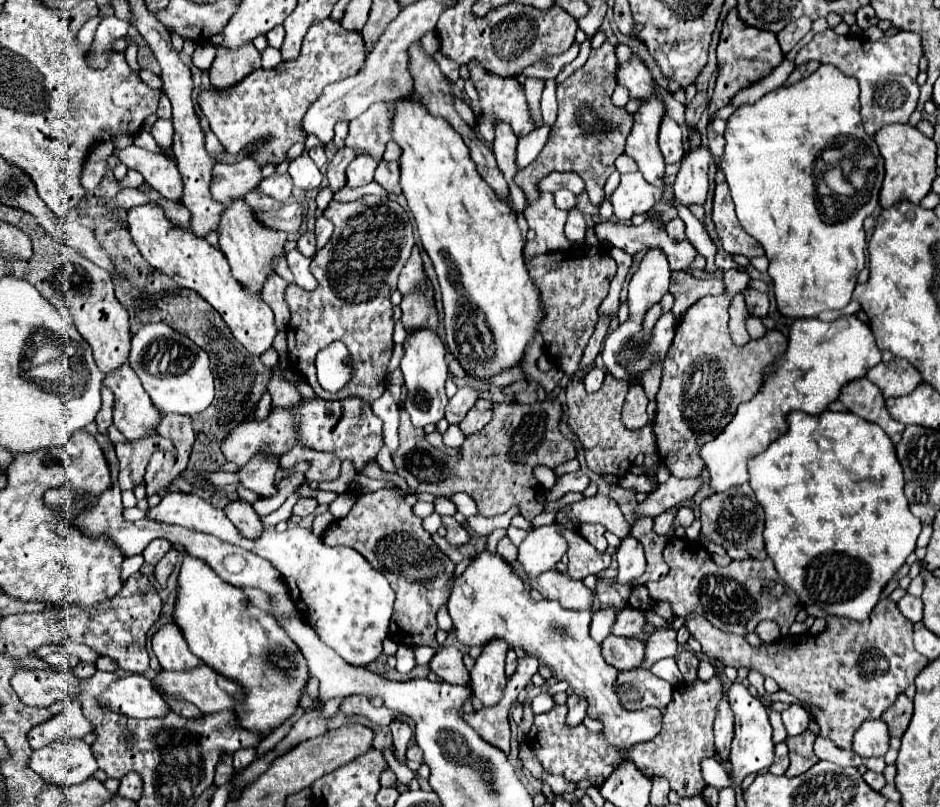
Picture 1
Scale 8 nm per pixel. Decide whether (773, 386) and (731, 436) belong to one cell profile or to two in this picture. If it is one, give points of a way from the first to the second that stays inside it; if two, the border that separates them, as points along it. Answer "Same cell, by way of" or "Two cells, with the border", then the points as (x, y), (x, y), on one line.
Same cell, by way of (754, 410)

